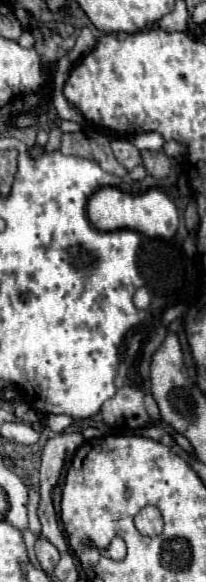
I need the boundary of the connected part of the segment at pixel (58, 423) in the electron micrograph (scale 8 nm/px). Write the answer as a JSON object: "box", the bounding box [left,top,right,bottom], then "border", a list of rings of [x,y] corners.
{"box":[44,414,73,433],"border":[[[48,414],[44,419],[44,424],[55,433],[64,432],[72,423],[73,419],[63,414]]]}

